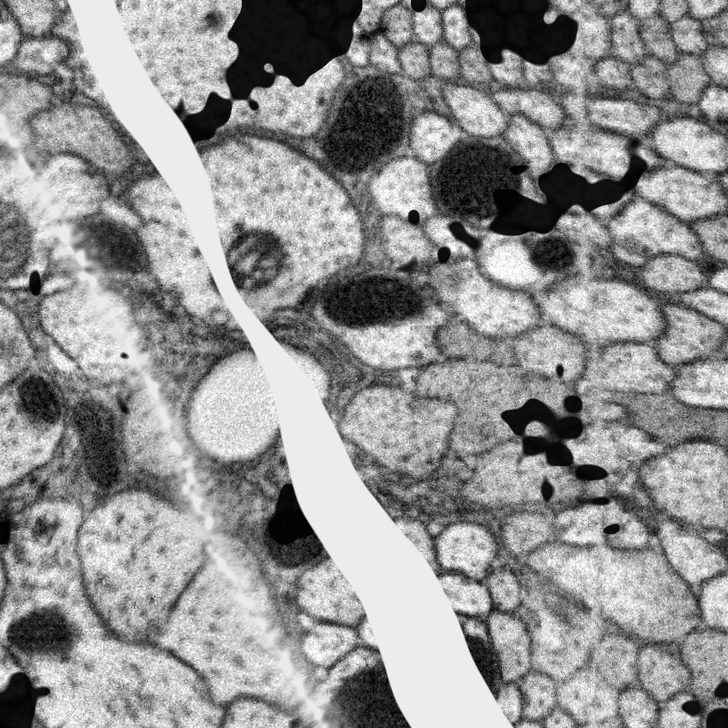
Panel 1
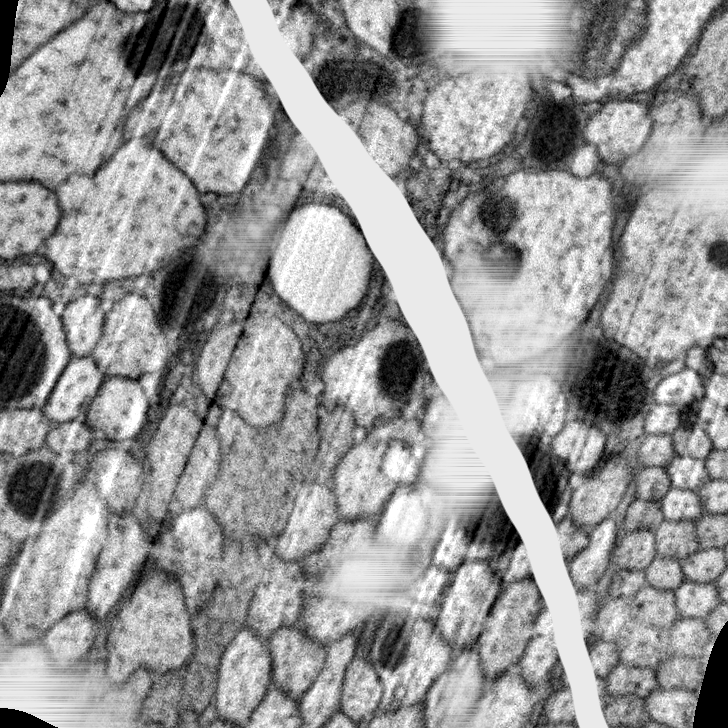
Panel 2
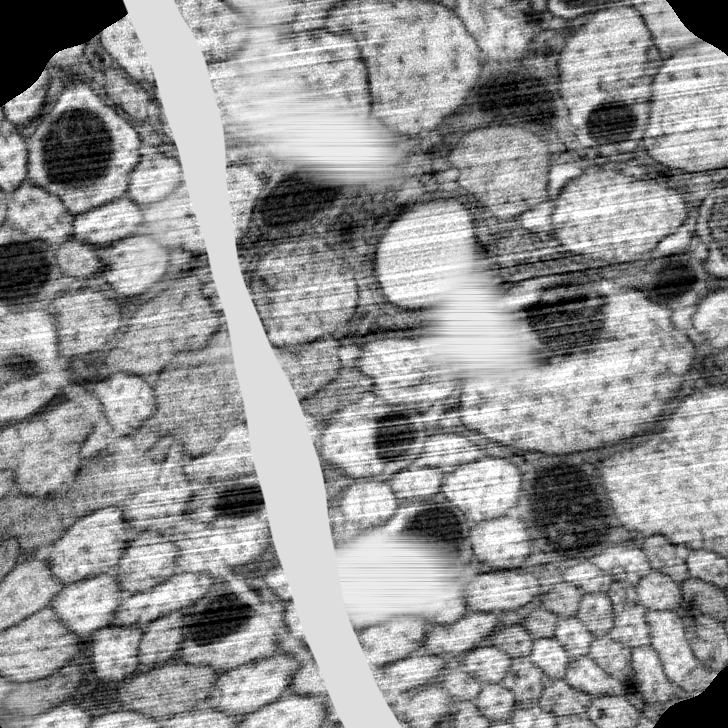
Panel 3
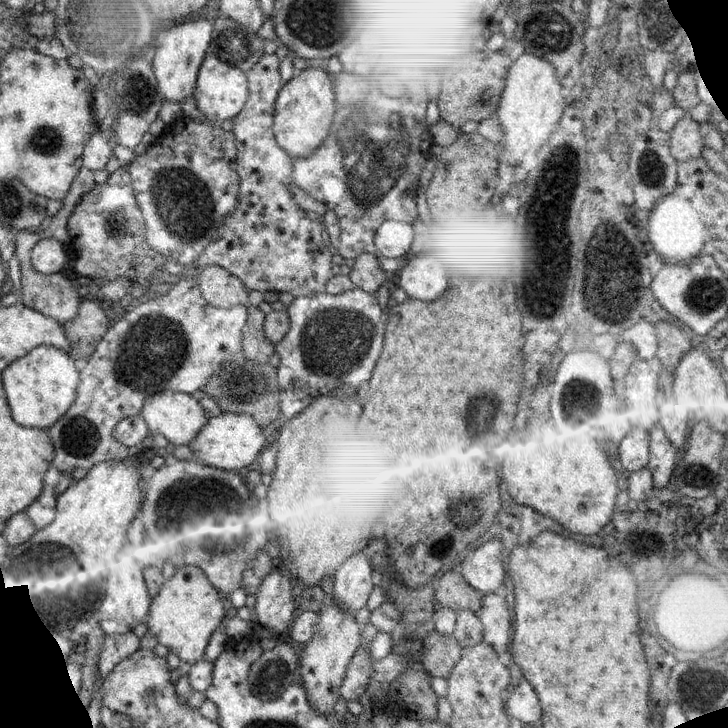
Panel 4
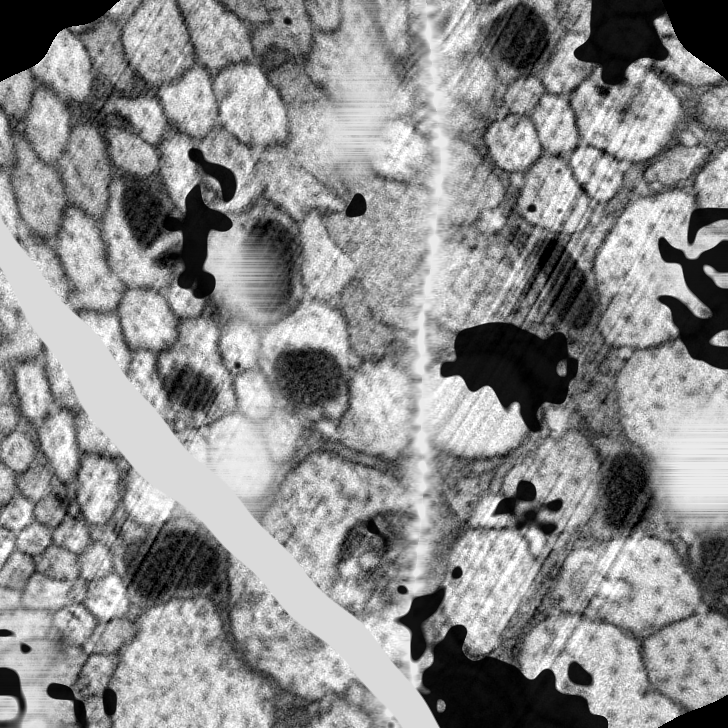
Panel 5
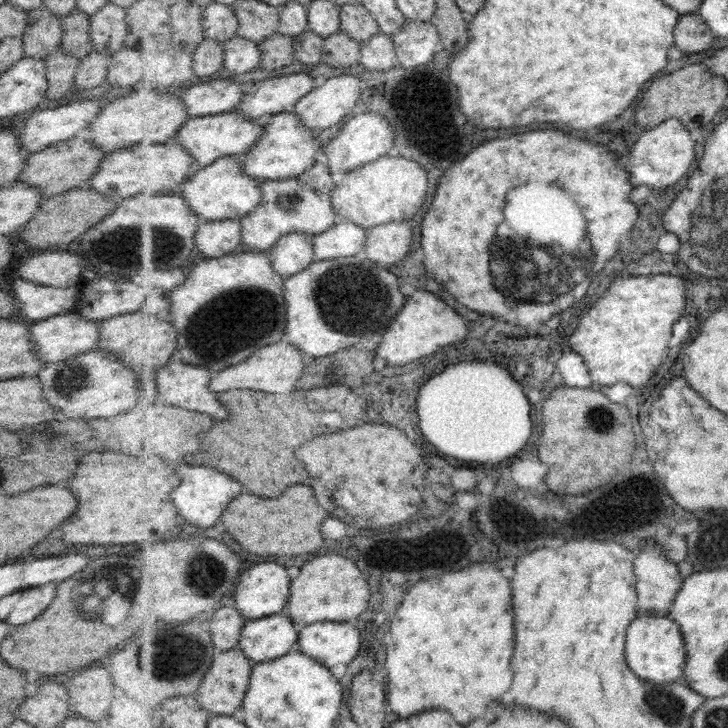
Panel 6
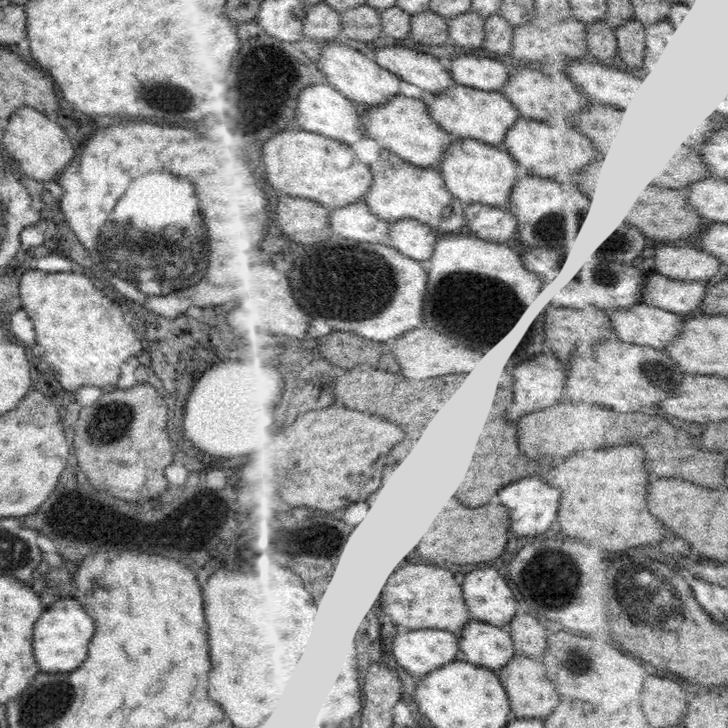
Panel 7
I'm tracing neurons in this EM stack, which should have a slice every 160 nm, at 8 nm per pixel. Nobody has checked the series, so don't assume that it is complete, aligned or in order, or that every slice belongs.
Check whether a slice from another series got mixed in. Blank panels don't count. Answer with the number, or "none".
4

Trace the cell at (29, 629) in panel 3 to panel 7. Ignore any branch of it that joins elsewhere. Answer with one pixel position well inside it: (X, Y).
(726, 347)

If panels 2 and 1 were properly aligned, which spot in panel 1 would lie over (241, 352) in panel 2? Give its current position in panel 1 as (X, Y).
(385, 447)

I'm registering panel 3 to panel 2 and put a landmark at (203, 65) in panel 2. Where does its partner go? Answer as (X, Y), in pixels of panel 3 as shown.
(455, 22)

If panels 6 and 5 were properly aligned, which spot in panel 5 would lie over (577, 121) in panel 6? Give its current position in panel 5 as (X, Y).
(259, 698)

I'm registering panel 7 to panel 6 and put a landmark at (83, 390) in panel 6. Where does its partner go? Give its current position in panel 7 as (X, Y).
(648, 384)

